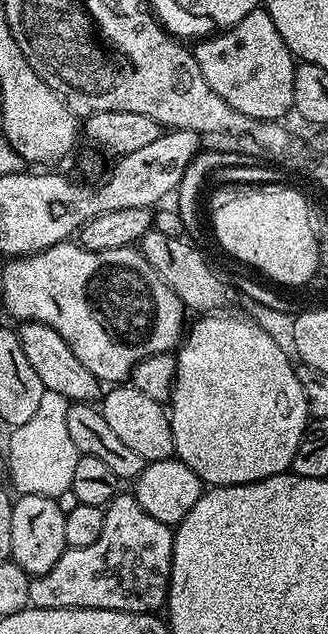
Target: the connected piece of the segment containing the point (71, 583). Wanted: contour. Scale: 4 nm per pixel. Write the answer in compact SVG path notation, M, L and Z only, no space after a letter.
M122 491L105 506L104 531L100 539L88 547L66 548L64 555L56 559L52 571L33 578L28 599L36 609L119 609L129 613L154 613L166 604L166 593L170 590L170 568L172 567L172 543L174 529L152 519L148 511L138 506L133 492Z

